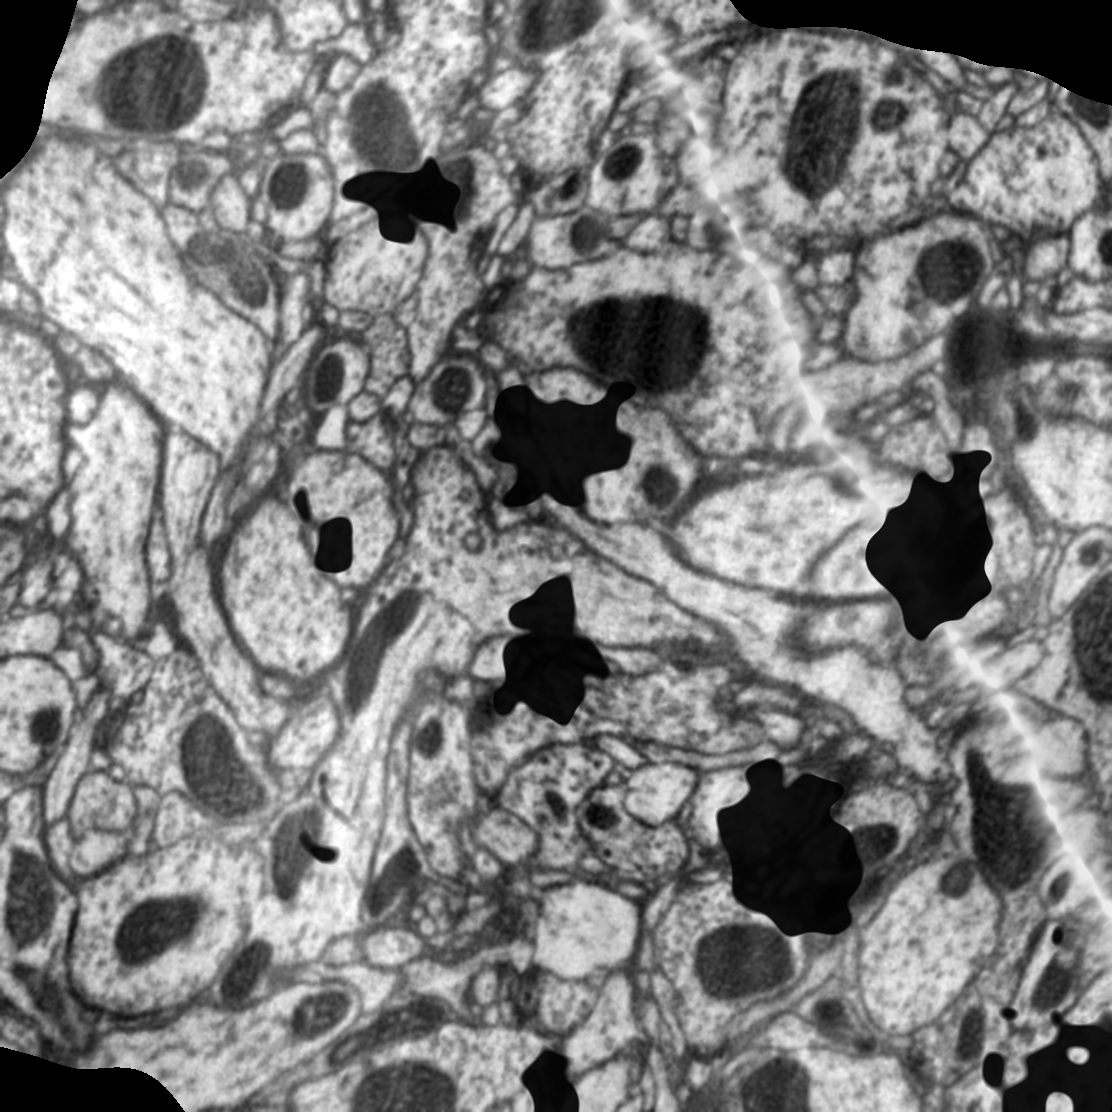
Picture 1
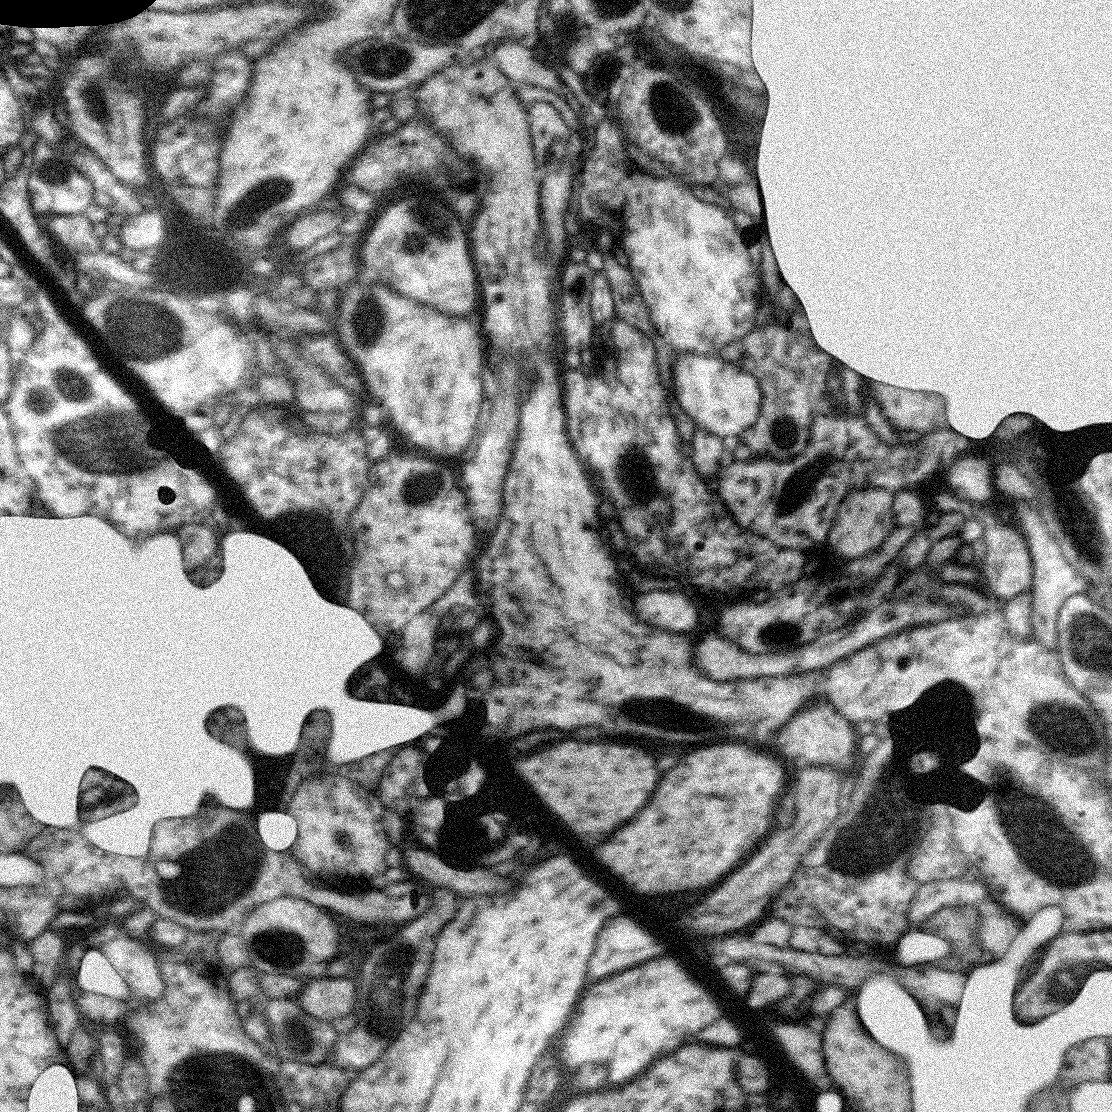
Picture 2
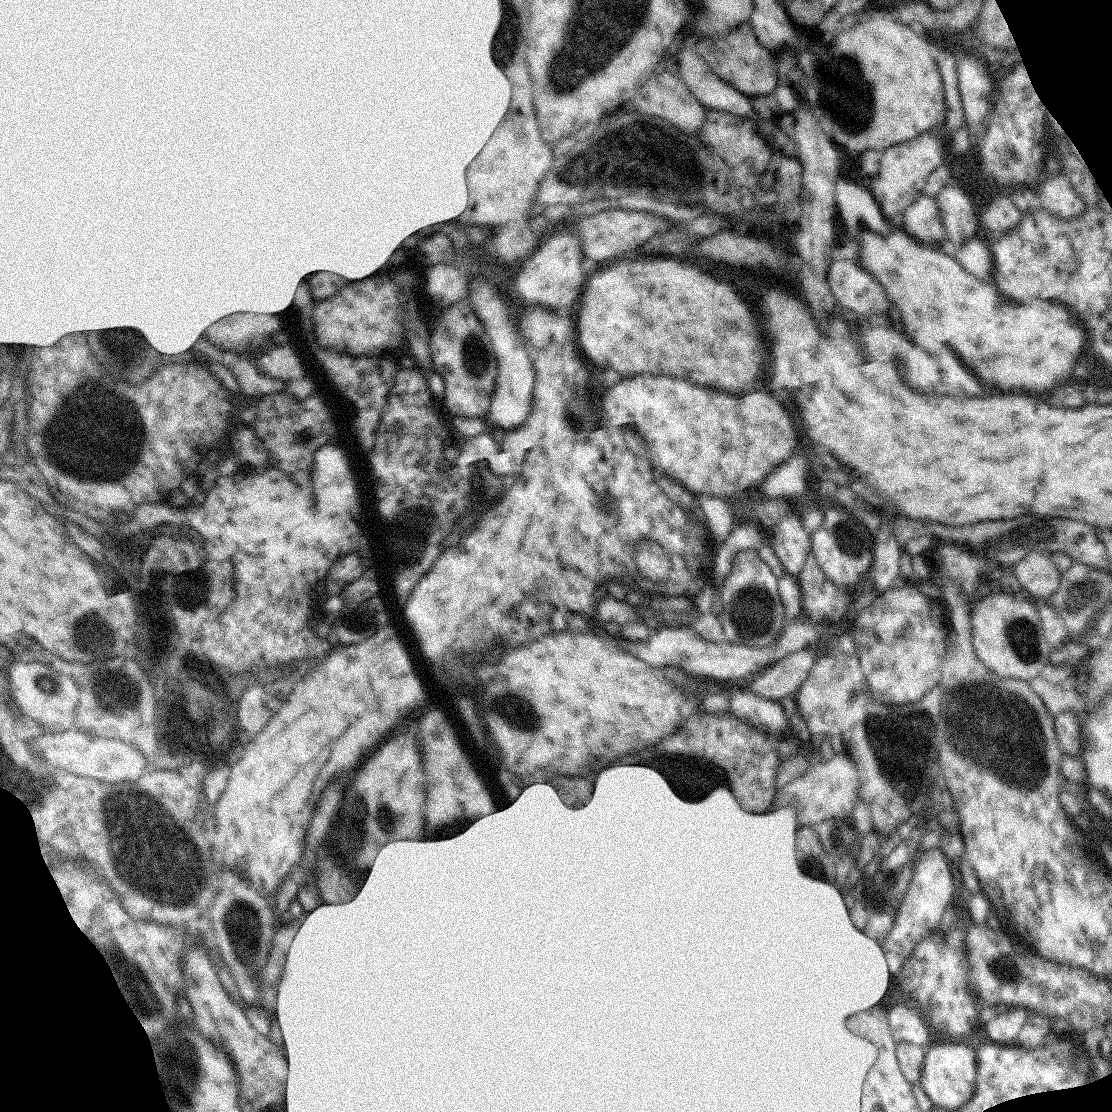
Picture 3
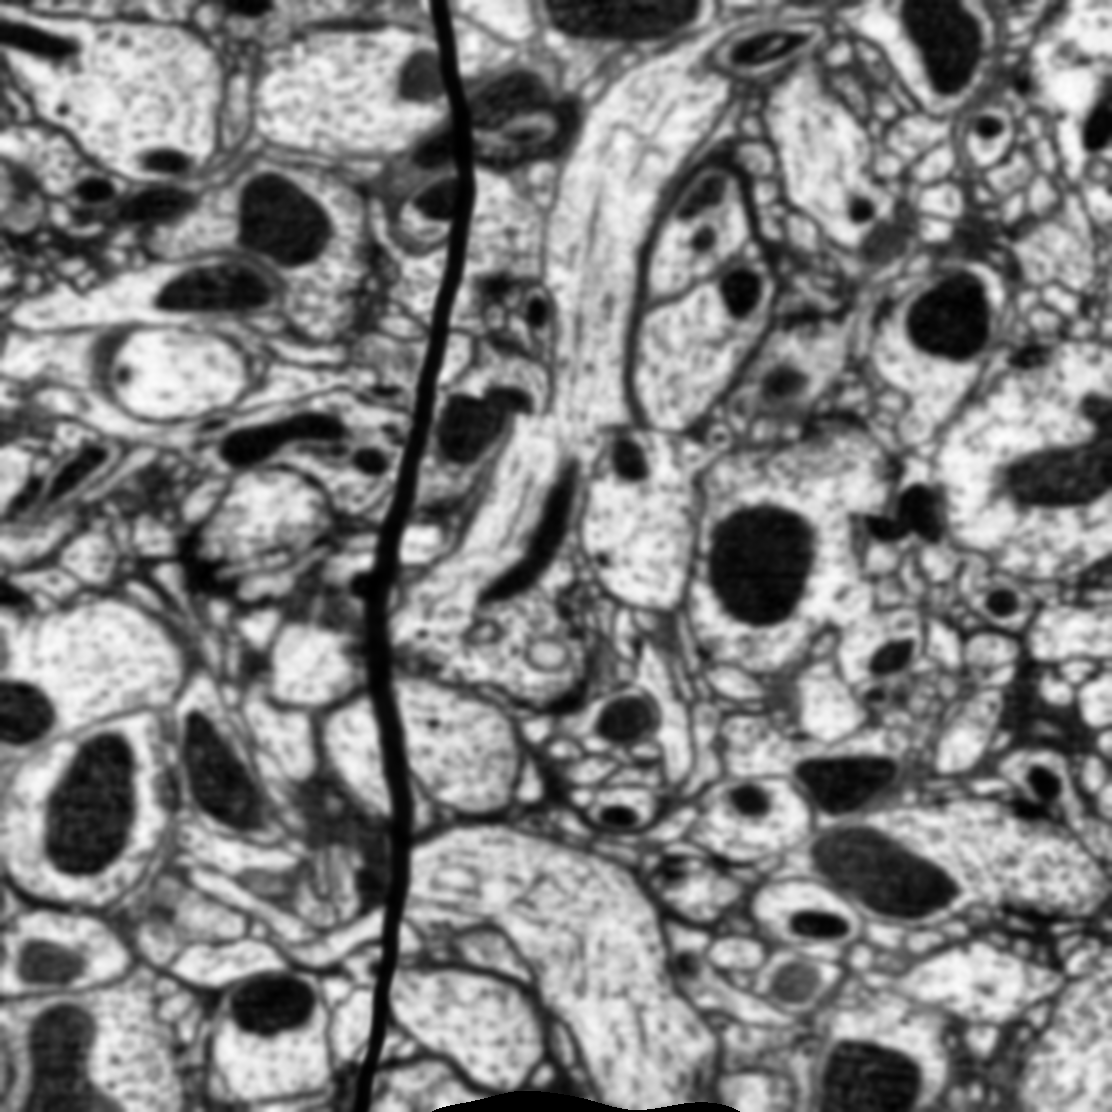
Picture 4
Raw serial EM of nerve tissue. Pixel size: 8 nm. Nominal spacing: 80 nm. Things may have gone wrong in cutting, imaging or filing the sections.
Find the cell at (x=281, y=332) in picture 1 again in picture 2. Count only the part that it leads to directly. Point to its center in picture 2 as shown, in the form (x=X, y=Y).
(x=205, y=866)

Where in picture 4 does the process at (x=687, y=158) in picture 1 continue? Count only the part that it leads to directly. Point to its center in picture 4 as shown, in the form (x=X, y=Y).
(x=941, y=566)

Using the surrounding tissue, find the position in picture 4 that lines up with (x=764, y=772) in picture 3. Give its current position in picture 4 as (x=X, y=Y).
(x=776, y=660)

